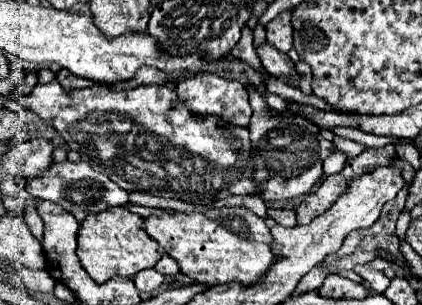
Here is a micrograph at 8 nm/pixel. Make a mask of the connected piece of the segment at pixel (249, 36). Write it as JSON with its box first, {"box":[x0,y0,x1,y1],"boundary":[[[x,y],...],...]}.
{"box":[231,25,261,71],"boundary":[[[249,25],[243,27],[239,45],[235,45],[235,49],[231,49],[231,55],[243,59],[245,63],[249,63],[249,65],[255,67],[257,71],[261,71],[261,61],[259,61],[259,57],[257,57],[257,53],[255,53],[255,47],[253,47],[253,31],[249,29]]]}

